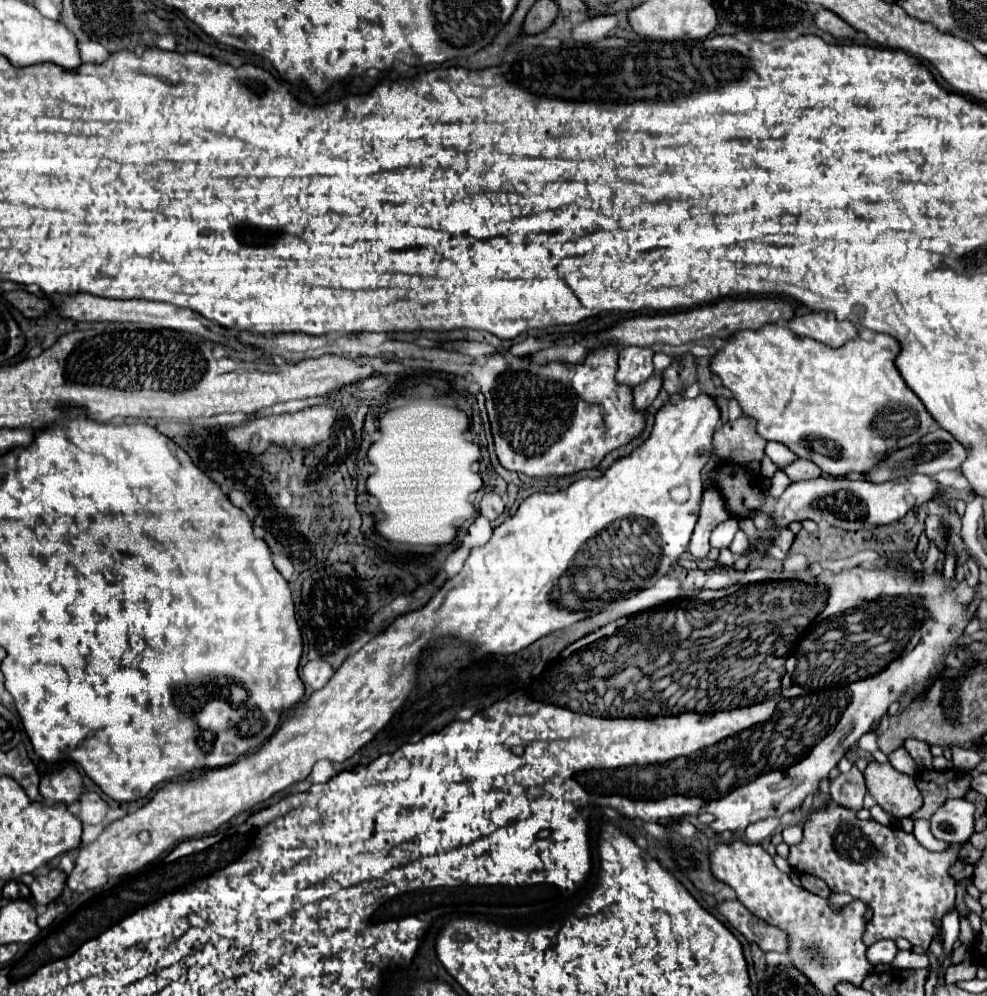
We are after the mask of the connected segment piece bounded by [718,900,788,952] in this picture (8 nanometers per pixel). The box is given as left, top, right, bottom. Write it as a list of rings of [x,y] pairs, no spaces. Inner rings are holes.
[[[726,900],[718,906],[718,912],[736,928],[748,942],[756,942],[764,952],[786,952],[788,940],[780,928],[766,924],[764,920],[756,918],[748,912],[738,900]]]

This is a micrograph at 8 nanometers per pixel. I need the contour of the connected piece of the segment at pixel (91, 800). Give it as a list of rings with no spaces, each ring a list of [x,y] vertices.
[[[84,792],[80,798],[80,820],[84,824],[102,824],[108,804],[96,792]]]

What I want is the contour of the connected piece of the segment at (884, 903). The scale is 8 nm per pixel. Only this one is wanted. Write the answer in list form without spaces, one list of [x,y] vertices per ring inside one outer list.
[[[830,802],[804,824],[804,840],[790,848],[788,862],[798,872],[822,878],[832,892],[848,892],[872,908],[874,918],[862,938],[866,946],[884,938],[906,938],[912,946],[926,950],[938,934],[936,920],[956,908],[956,880],[950,876],[950,868],[962,848],[964,844],[948,844],[944,852],[932,852],[898,826],[858,820],[852,810]]]

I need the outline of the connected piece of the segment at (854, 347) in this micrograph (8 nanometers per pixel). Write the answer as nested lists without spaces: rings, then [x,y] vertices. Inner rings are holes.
[[[766,324],[756,332],[738,332],[726,340],[726,346],[714,356],[710,368],[722,378],[722,384],[732,390],[744,414],[756,418],[756,430],[762,438],[782,442],[800,458],[818,464],[822,472],[838,476],[874,470],[890,452],[918,442],[932,430],[932,424],[936,424],[894,364],[900,350],[900,342],[888,334],[876,334],[870,342],[856,338],[834,350],[812,338],[796,336],[790,328]]]

